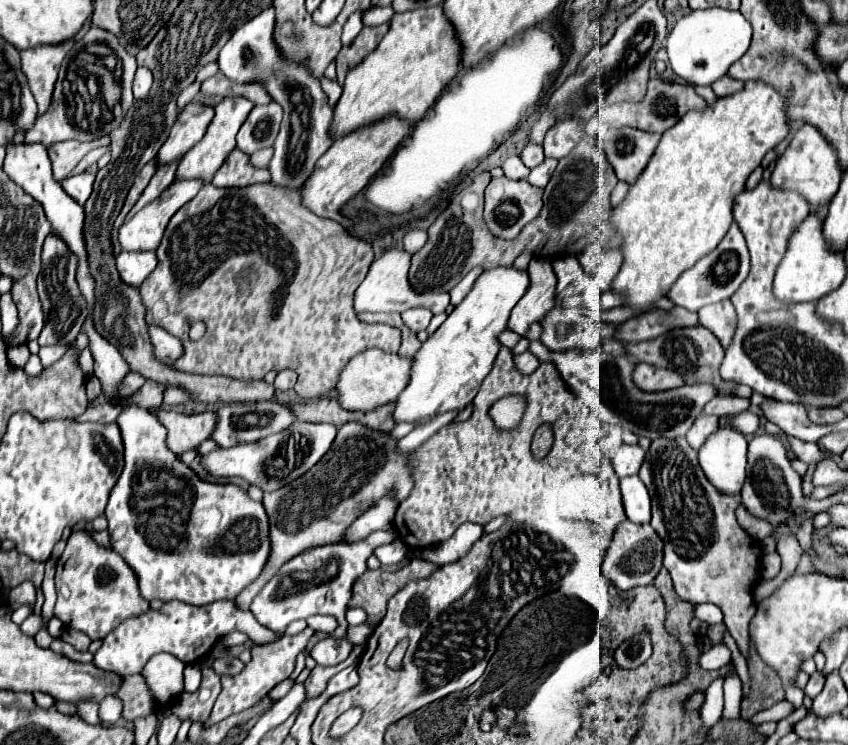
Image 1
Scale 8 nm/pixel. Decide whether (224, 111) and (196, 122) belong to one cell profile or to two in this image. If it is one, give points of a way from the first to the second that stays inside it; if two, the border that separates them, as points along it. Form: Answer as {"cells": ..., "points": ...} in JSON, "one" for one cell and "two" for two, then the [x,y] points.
{"cells":"two","points":[[178,161],[181,161],[181,158],[203,139],[211,120],[214,118],[214,107]]}

